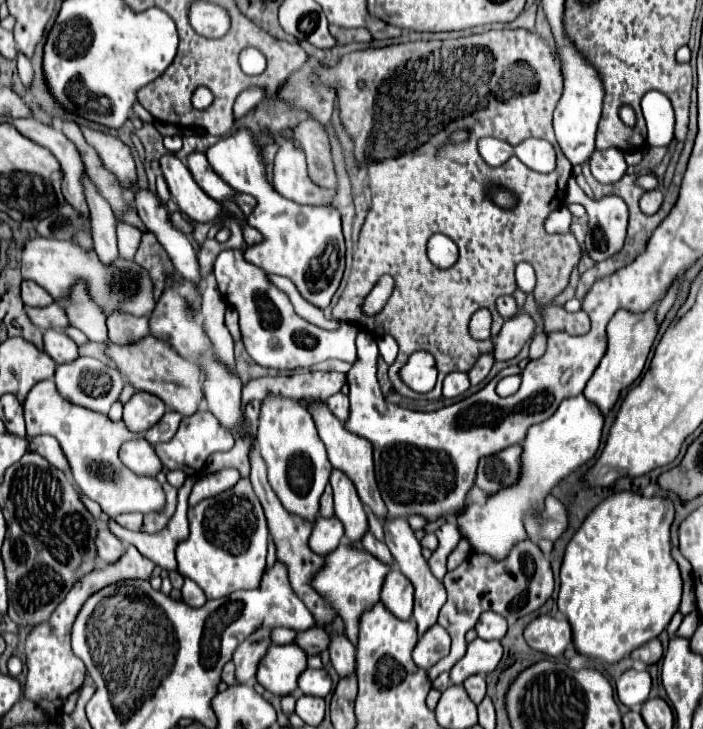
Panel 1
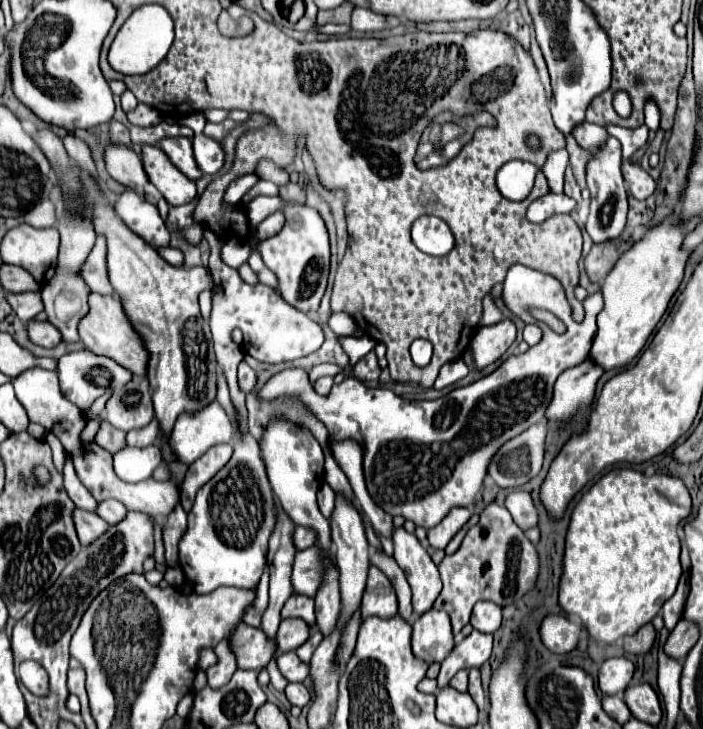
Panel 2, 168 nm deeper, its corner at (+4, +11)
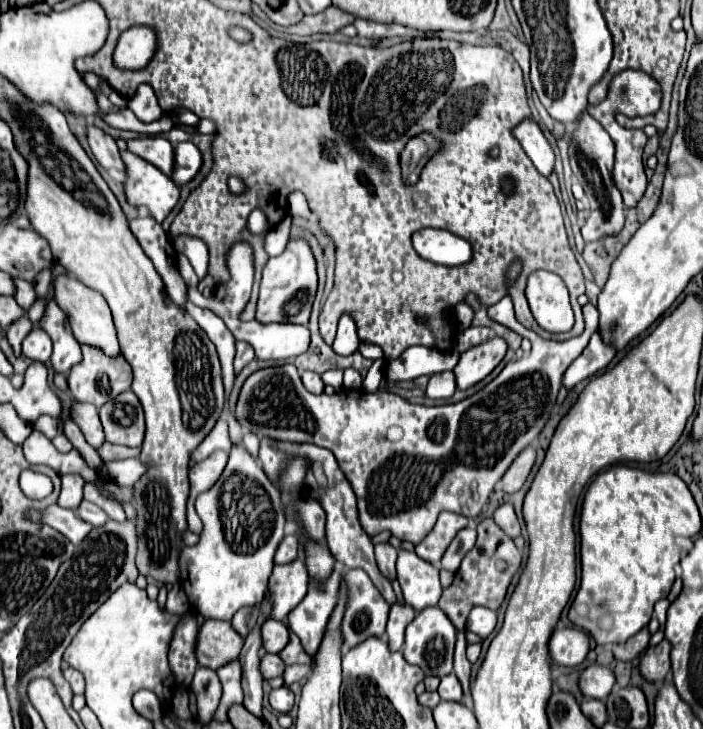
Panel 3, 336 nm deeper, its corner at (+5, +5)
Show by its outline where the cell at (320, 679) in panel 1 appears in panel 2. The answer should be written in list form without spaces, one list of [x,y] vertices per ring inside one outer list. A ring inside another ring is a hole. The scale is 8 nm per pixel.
[[[280,653],[276,665],[288,681],[304,681],[308,677],[308,665],[304,665],[296,653]]]

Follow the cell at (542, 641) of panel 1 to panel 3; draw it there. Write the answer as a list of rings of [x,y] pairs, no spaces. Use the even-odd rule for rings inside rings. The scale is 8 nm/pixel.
[[[555,627],[549,639],[549,658],[552,663],[575,667],[585,661],[587,651],[589,651],[589,637],[581,631],[581,628]]]

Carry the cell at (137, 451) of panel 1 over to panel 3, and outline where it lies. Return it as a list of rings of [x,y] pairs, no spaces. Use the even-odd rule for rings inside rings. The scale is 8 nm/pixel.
[[[73,403],[71,409],[73,419],[77,419],[77,425],[81,427],[87,443],[95,449],[99,449],[105,443],[105,433],[99,421],[99,411],[97,407],[89,405],[89,403]]]

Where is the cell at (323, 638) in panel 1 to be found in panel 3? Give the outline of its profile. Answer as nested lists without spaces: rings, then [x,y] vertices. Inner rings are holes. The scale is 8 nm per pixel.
[[[269,619],[265,621],[265,627],[261,631],[263,631],[263,647],[267,649],[267,653],[281,653],[289,643],[289,627],[285,621]]]

